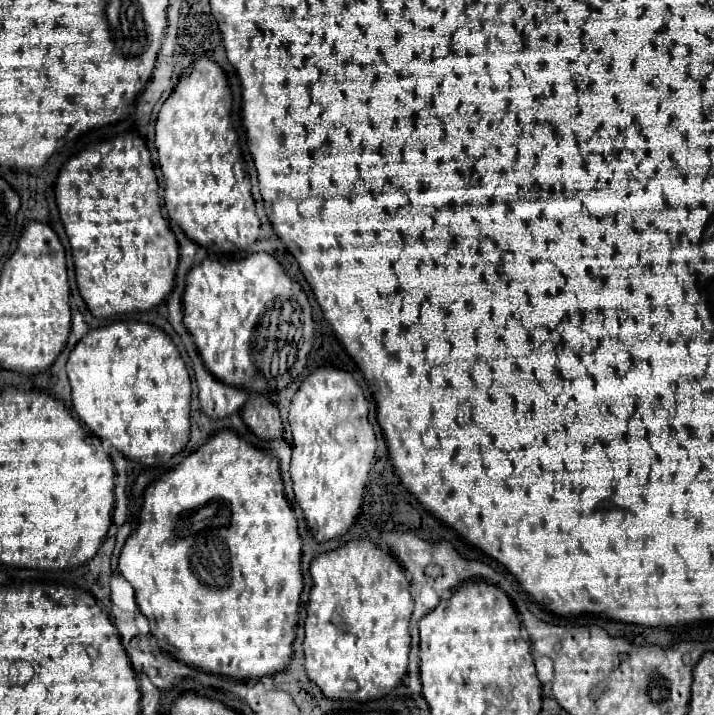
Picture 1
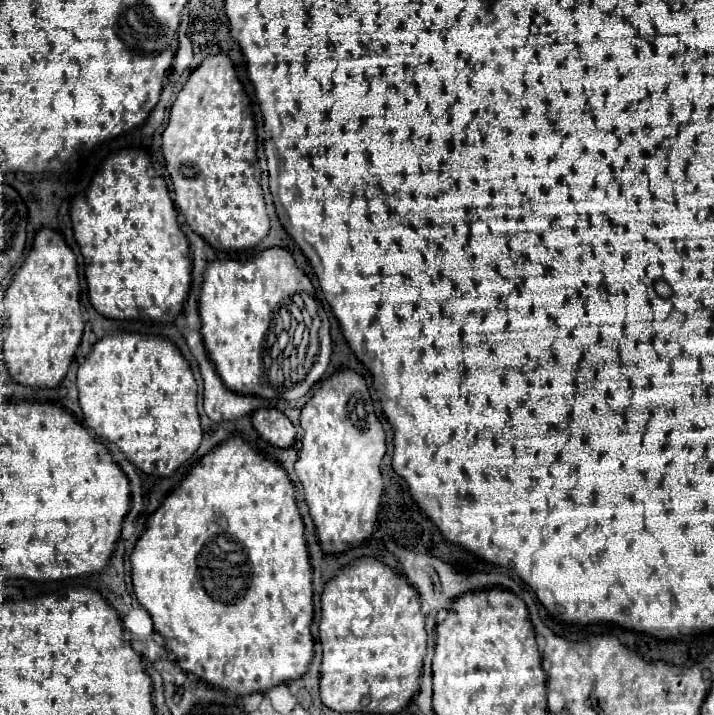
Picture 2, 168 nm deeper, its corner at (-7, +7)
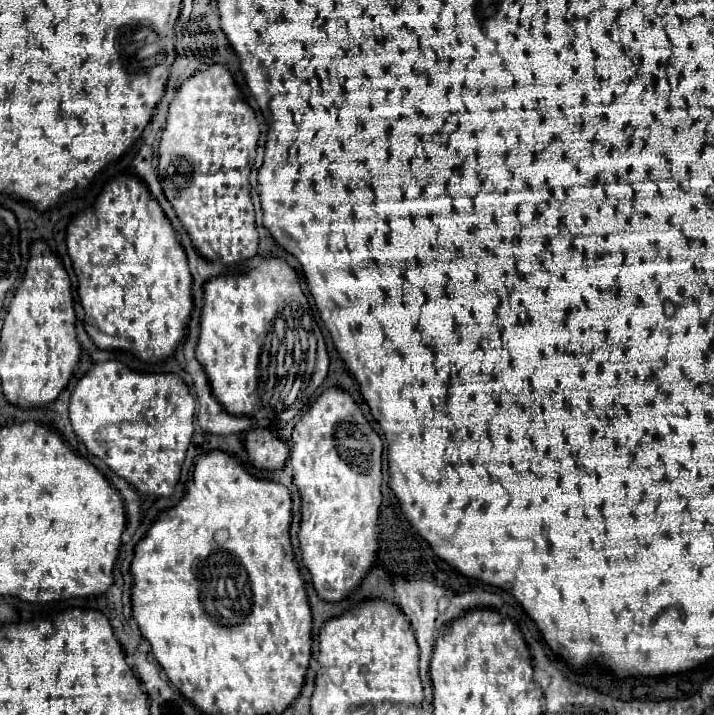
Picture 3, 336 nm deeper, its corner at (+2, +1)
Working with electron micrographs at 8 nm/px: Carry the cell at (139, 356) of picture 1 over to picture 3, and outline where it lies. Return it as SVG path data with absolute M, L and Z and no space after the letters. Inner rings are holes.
M119 361L93 365L93 369L79 379L69 405L71 427L75 435L85 443L87 451L99 457L115 475L125 479L131 487L155 497L171 497L179 481L185 451L193 435L193 413L195 399L191 397L187 385L179 375L133 373Z

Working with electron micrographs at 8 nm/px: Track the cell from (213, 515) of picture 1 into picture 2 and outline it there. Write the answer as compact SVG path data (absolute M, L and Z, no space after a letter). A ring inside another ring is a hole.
M232 433L226 441L210 449L200 463L196 463L190 473L180 481L178 489L166 495L162 505L150 515L148 527L144 535L136 541L136 547L130 555L132 563L132 583L134 583L134 595L138 603L150 613L154 621L154 631L160 633L168 641L168 649L176 655L178 665L194 673L198 679L222 687L226 691L232 691L236 695L248 695L248 693L262 693L278 683L288 683L298 677L302 677L308 671L308 663L314 655L314 641L310 635L310 623L314 617L312 607L312 567L308 557L308 547L304 539L304 523L298 513L296 501L294 501L294 485L290 483L286 471L280 463L274 459L264 457L258 449L252 449L244 439L242 433Z

